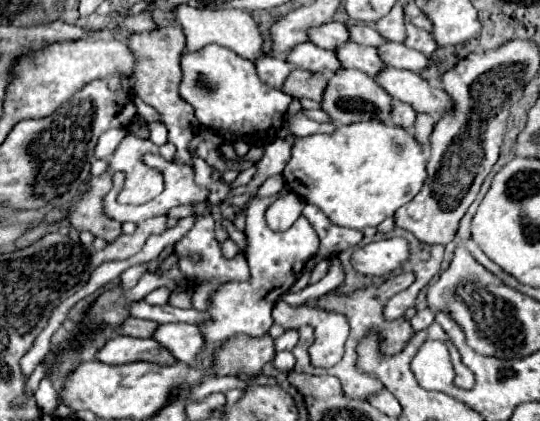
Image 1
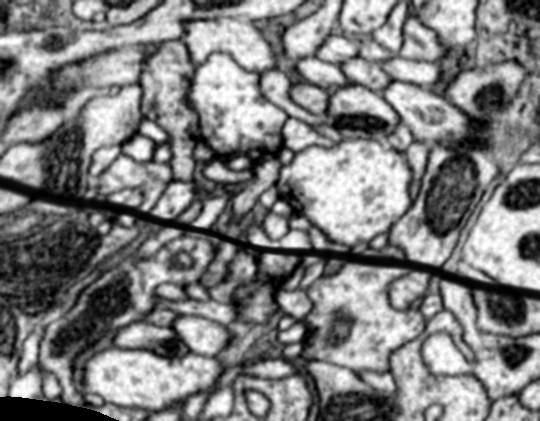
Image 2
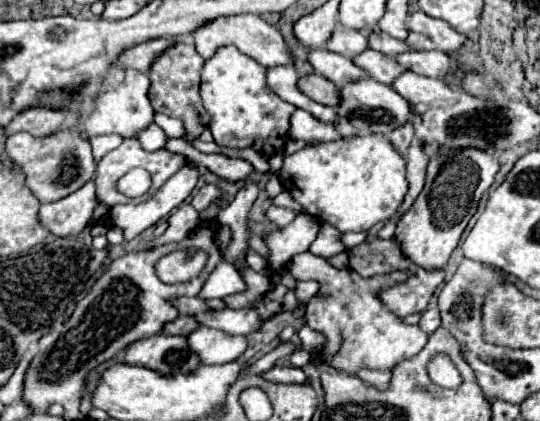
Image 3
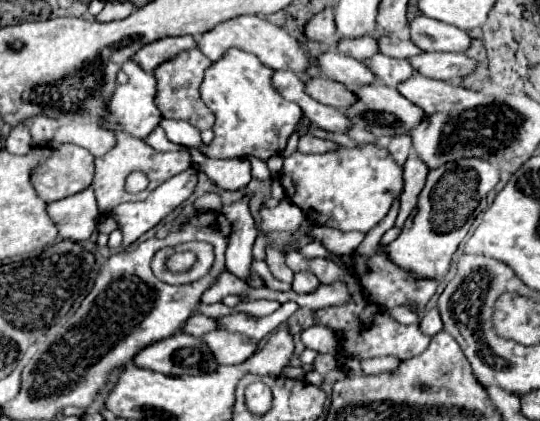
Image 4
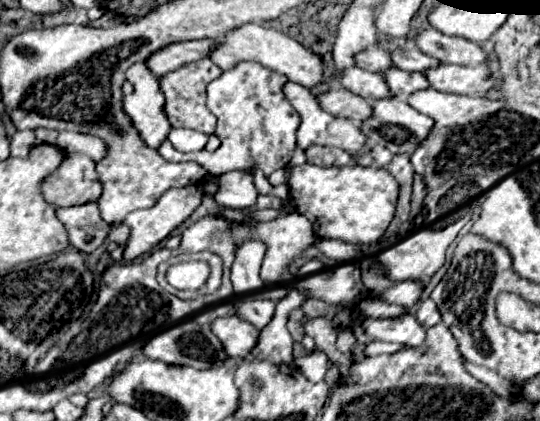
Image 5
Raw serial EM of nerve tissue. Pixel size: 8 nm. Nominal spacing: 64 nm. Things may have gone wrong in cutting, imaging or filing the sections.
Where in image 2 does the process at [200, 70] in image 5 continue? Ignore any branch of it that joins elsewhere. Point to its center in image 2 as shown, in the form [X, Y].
[167, 75]

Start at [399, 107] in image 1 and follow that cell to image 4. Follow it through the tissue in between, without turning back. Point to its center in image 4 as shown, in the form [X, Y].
[400, 147]

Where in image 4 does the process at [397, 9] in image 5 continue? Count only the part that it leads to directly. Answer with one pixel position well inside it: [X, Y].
[392, 18]

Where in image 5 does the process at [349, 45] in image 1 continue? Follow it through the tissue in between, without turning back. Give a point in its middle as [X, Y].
[402, 84]

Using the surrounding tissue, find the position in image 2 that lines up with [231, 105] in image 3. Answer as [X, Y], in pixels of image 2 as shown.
[228, 116]

